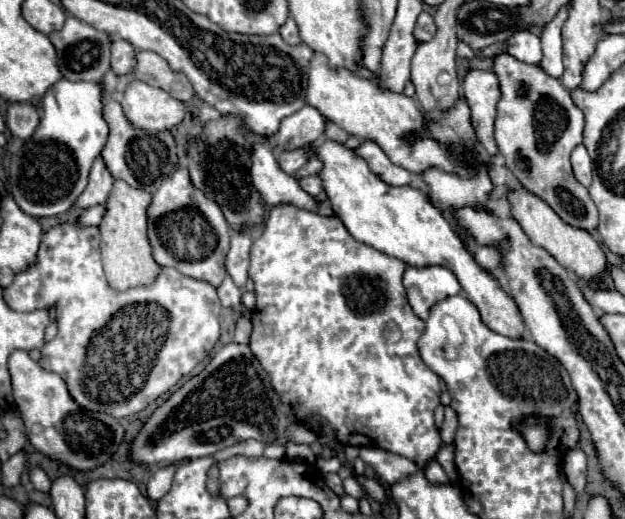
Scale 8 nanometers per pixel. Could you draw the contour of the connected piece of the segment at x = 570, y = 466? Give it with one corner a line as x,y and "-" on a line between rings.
581,447
569,451
563,457
563,469
565,469
567,481
571,483
575,493
581,495
585,491
585,483
587,483
587,459
585,459
585,453
581,451

